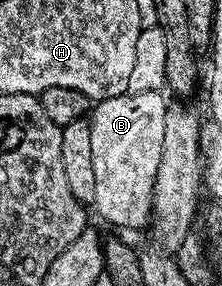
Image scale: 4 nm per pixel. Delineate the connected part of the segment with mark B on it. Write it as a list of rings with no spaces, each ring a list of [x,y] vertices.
[[[161,91],[130,93],[97,101],[89,113],[92,130],[92,166],[96,173],[96,198],[92,205],[110,224],[118,228],[142,228],[151,223],[154,211],[154,187],[160,170],[160,154],[164,154],[164,122],[168,100]]]

